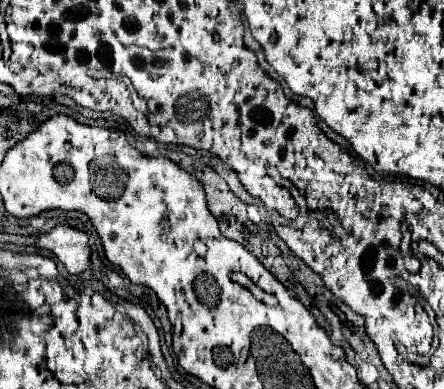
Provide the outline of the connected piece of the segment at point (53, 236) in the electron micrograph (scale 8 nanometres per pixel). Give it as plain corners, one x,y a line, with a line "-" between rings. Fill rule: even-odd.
55,226
51,232
41,234
37,246
51,250
65,264
69,274
81,274
91,260
87,234
71,226

